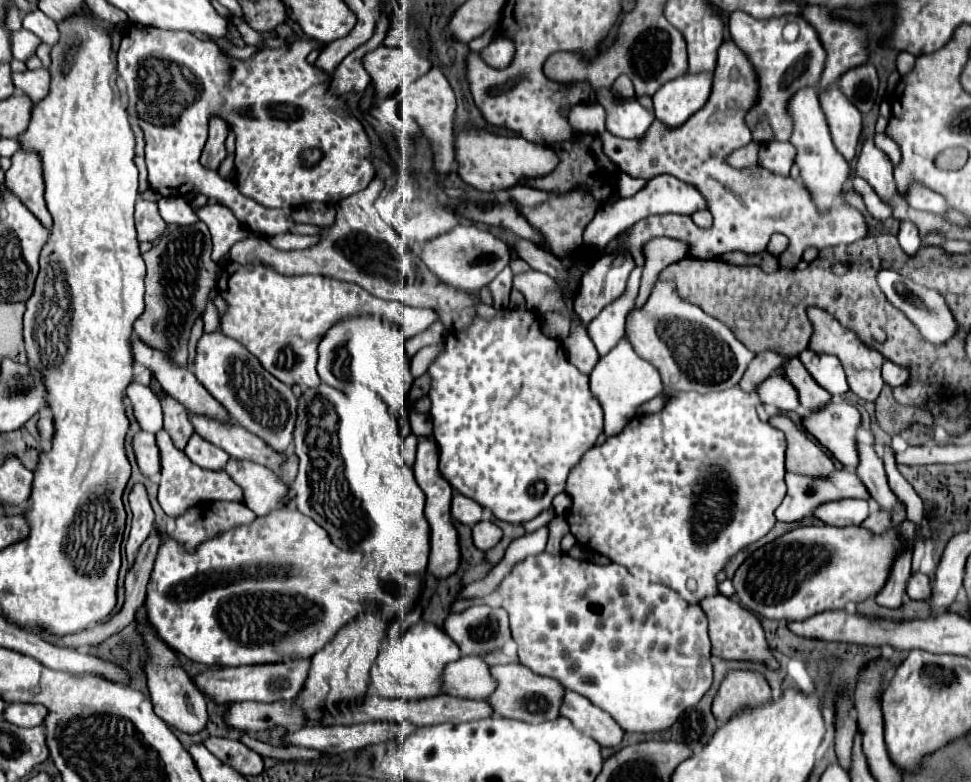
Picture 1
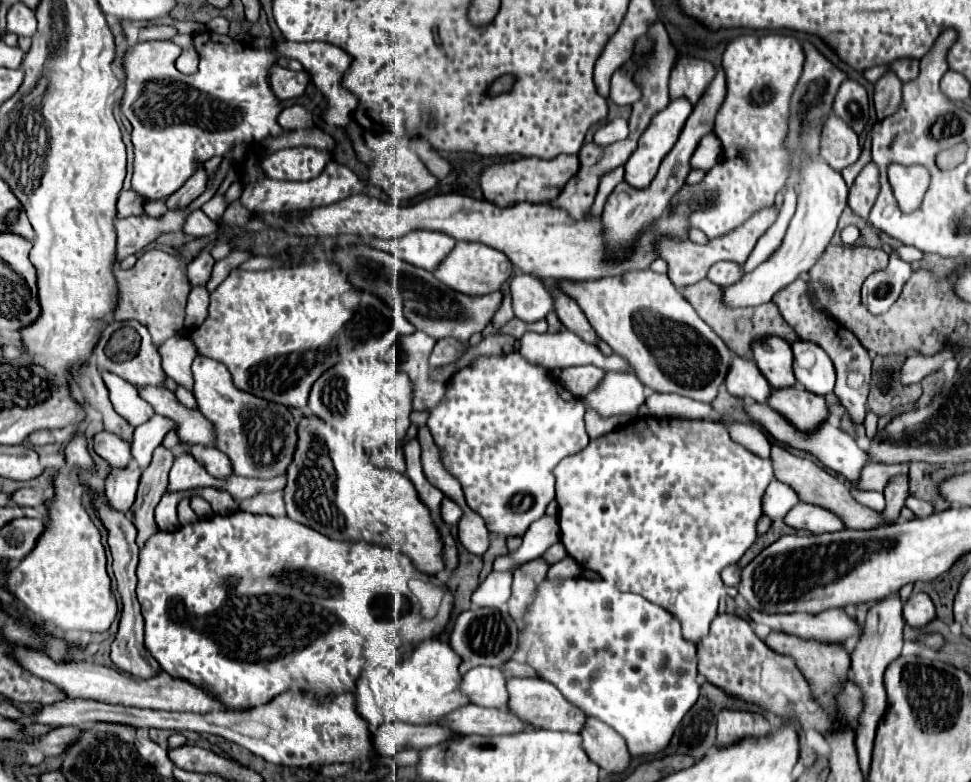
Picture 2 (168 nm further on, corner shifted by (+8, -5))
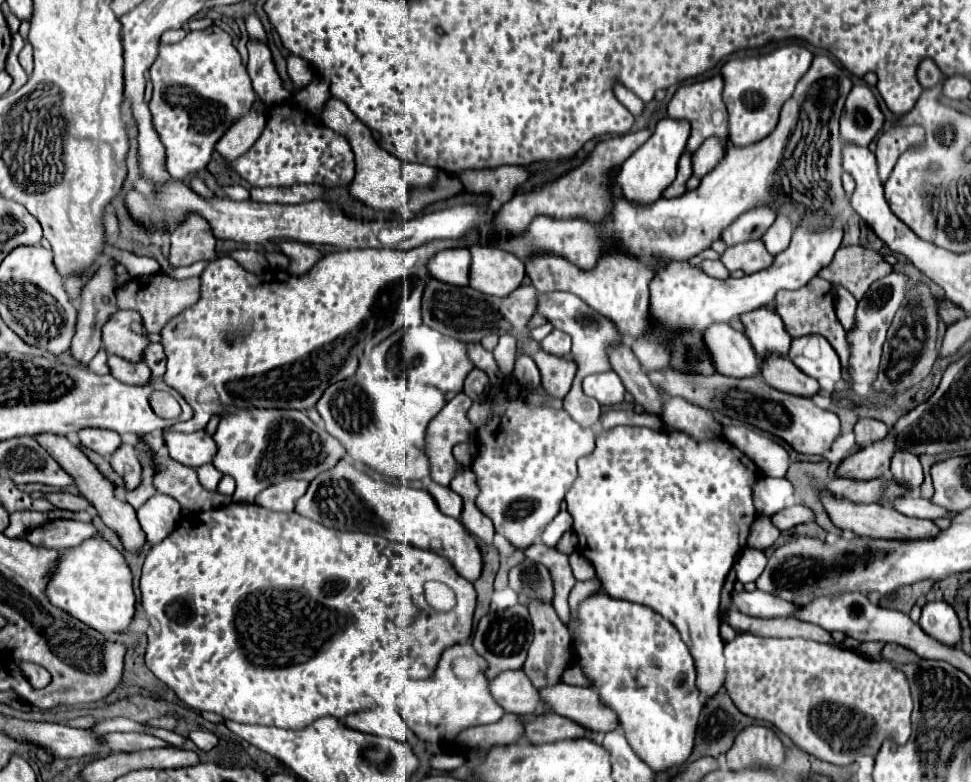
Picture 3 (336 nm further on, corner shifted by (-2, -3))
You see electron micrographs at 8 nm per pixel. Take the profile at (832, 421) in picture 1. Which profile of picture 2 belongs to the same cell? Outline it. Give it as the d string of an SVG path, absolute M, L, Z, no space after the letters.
M800 385L788 387L786 391L770 393L770 407L782 413L790 423L802 431L818 427L828 413L828 405L822 395L814 395Z

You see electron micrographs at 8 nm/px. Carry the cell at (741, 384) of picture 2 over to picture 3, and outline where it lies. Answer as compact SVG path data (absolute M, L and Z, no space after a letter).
M716 323L706 329L704 339L708 341L708 349L712 349L716 371L722 375L736 379L760 375L760 359L744 333L732 329L728 323Z

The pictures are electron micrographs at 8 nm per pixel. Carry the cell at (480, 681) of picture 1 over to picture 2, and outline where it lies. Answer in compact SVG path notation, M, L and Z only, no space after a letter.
M474 667L462 677L462 691L474 705L506 707L506 677L496 667Z

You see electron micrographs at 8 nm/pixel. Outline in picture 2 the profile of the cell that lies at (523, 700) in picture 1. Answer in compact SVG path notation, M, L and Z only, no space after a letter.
M510 679L508 681L508 709L516 713L520 719L526 723L538 727L538 729L552 729L552 731L570 731L570 733L580 733L582 725L586 725L586 715L582 709L572 705L552 683L544 679Z

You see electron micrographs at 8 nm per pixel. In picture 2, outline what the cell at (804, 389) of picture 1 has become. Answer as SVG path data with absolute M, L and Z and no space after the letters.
M768 337L752 343L752 357L772 387L780 389L796 383L792 373L792 349L786 339Z

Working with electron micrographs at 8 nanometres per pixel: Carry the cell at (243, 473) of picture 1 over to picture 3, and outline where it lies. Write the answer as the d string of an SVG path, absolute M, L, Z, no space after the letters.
M206 429L194 433L164 433L168 455L192 469L214 461L216 443Z

